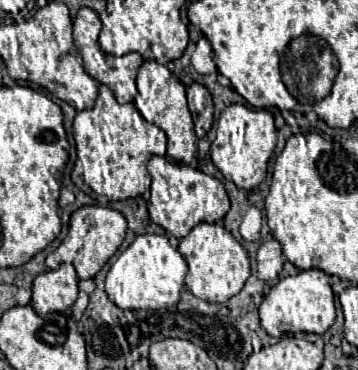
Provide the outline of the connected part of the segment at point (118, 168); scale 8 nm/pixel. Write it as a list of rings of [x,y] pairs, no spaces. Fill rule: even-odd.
[[[107,85],[99,87],[99,97],[91,109],[75,115],[73,135],[77,145],[75,173],[97,193],[109,201],[129,199],[143,195],[150,189],[151,179],[147,173],[147,161],[155,155],[165,155],[165,133],[145,121],[133,103],[117,103],[113,91]]]

